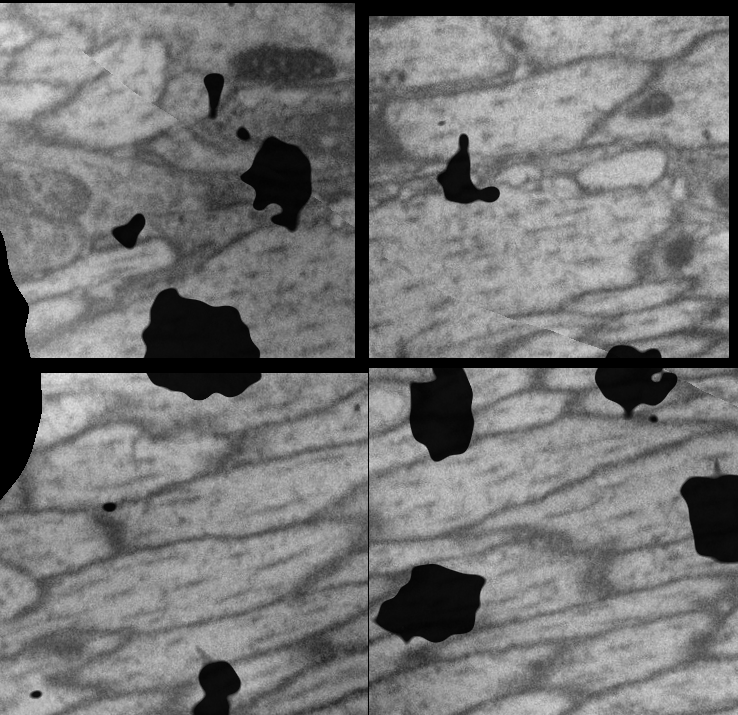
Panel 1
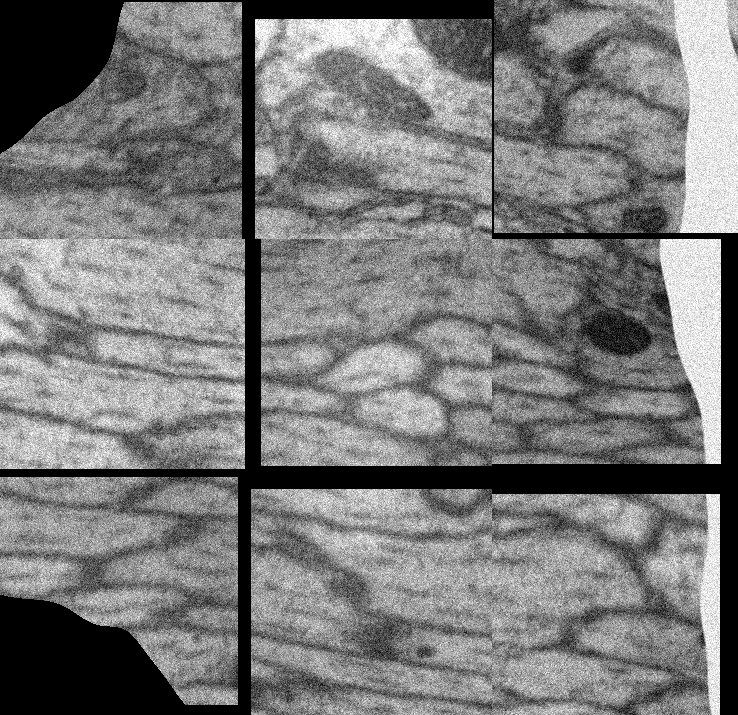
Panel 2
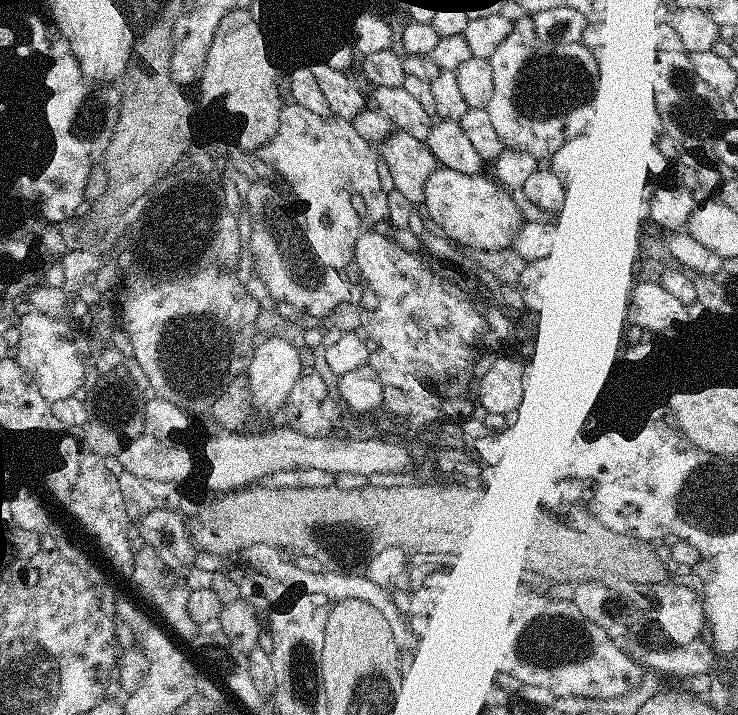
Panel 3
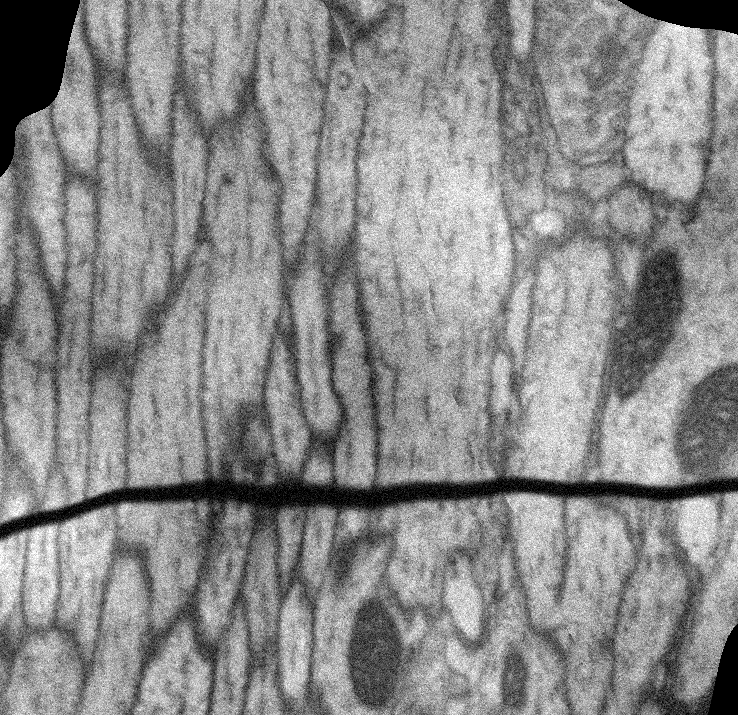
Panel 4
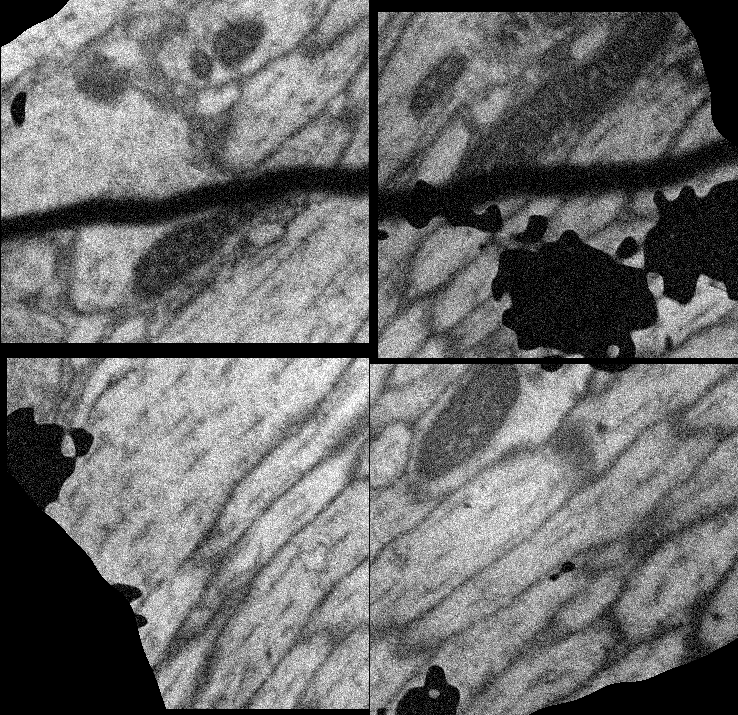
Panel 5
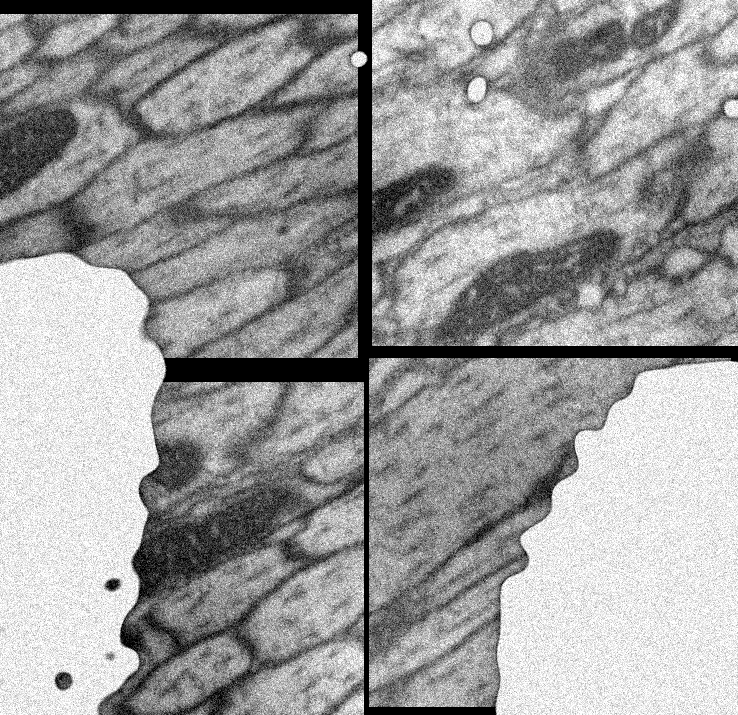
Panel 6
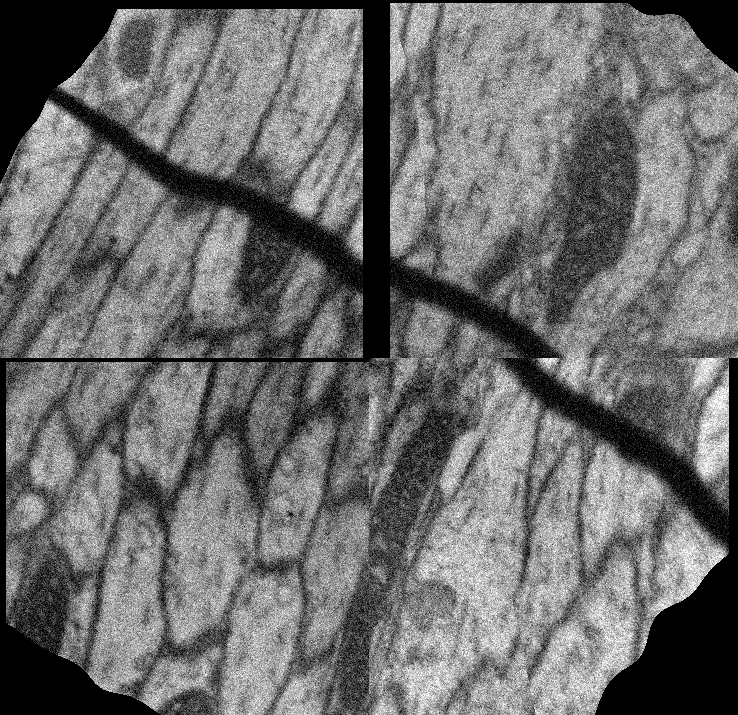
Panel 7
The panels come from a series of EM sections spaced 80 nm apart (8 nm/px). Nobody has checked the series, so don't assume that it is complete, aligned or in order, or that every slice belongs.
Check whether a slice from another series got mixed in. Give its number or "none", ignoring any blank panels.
3

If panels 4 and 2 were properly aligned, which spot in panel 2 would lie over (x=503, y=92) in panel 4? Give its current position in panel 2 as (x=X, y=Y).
(x=94, y=172)

